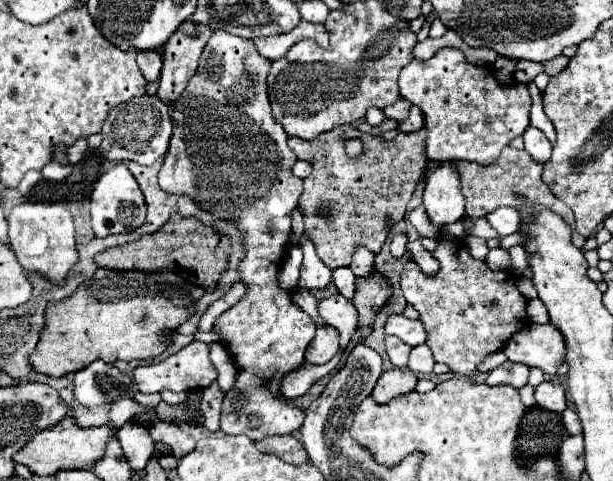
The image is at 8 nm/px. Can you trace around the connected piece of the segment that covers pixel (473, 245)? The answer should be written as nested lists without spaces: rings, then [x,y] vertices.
[[[469,235],[465,237],[465,243],[467,243],[467,249],[469,249],[469,253],[475,259],[485,259],[487,257],[487,243],[485,243],[485,239],[481,239],[481,237],[475,237],[475,235]]]

